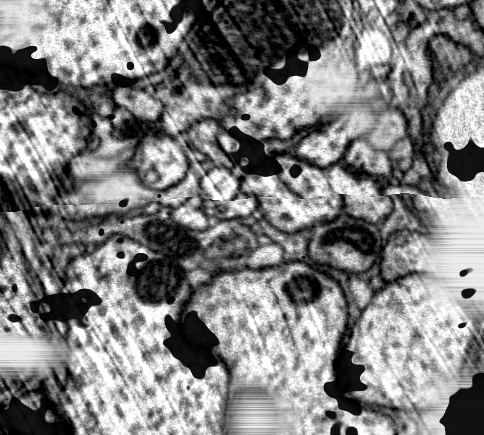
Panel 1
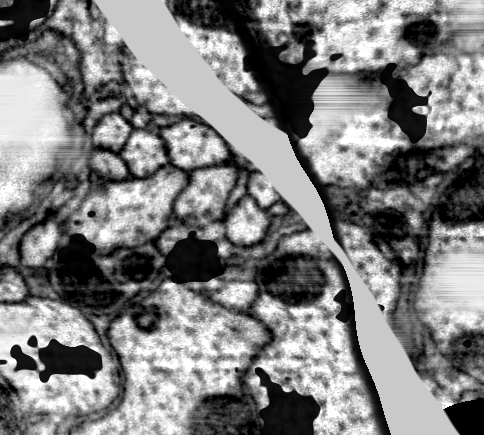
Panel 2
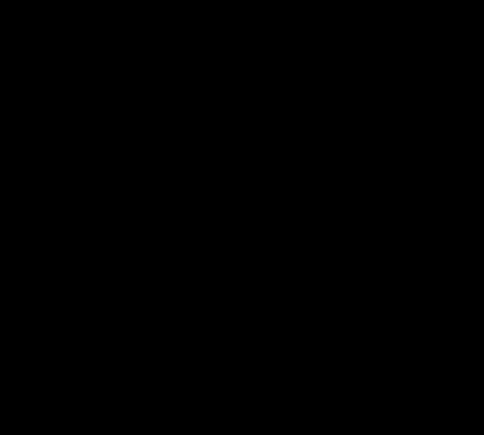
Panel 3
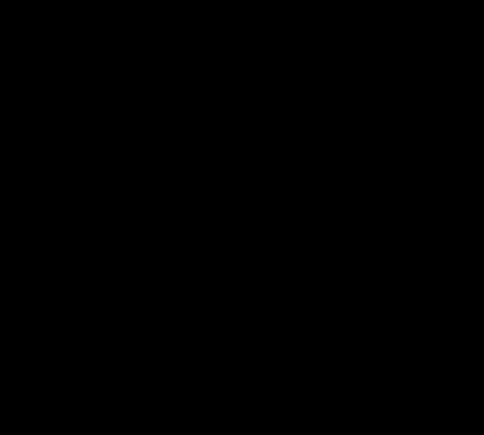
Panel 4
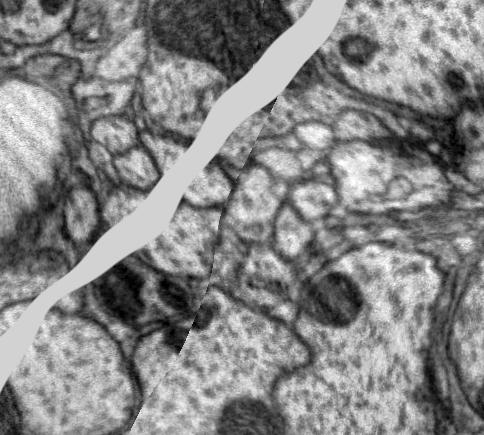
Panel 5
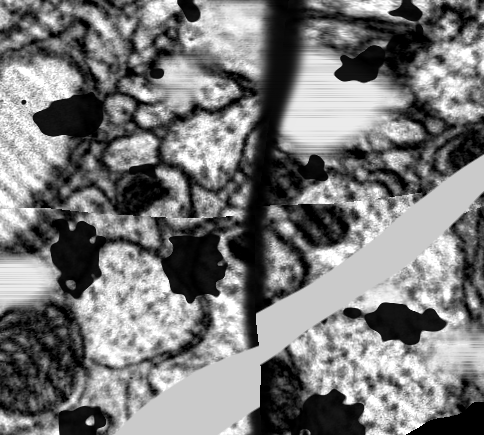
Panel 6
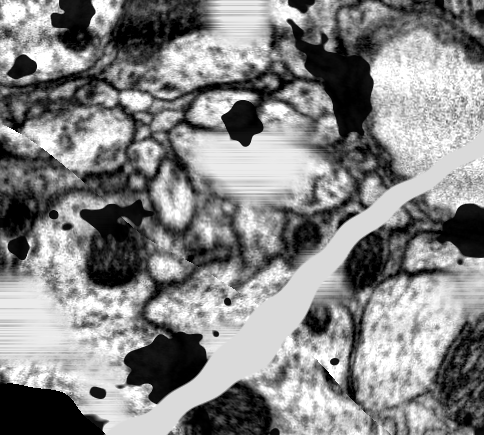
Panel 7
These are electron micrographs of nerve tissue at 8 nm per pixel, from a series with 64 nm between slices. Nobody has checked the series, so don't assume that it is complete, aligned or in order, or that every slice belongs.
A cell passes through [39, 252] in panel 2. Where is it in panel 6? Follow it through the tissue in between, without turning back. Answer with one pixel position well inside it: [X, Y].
[134, 153]

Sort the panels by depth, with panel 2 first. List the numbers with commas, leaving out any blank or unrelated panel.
2, 7, 5, 1, 6

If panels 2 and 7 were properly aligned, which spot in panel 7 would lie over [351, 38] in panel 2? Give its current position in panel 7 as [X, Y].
[40, 56]

